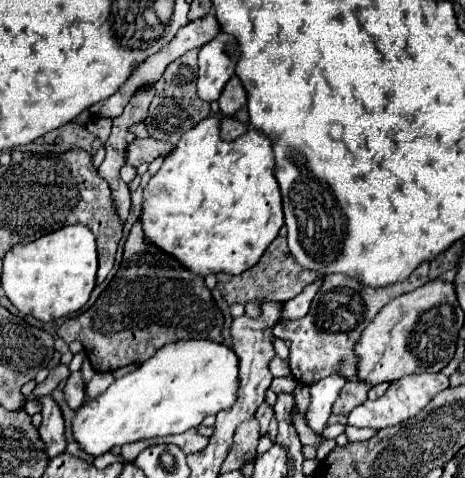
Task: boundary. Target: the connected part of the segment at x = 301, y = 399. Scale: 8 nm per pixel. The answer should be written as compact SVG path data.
M298 384L292 392L294 396L294 402L299 412L305 417L306 410L310 403L309 386Z

